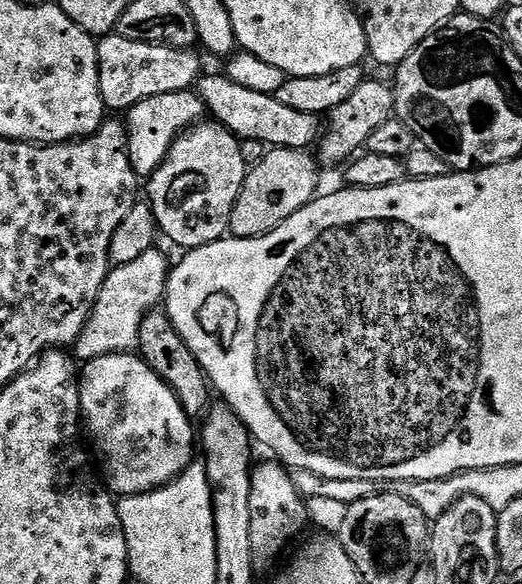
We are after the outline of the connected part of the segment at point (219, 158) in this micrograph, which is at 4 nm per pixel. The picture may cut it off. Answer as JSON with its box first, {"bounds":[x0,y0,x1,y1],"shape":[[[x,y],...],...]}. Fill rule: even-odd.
{"bounds":[148,123,248,251],"shape":[[[199,123],[196,125],[191,125],[186,132],[180,134],[178,138],[174,140],[174,145],[168,151],[168,155],[164,159],[164,163],[157,169],[153,175],[148,179],[148,185],[150,185],[150,198],[148,198],[148,204],[150,209],[154,212],[154,217],[158,220],[158,227],[161,236],[167,237],[174,245],[179,245],[179,250],[189,251],[192,249],[199,249],[204,247],[208,243],[213,241],[220,241],[223,237],[227,236],[228,230],[230,228],[230,216],[234,210],[234,204],[236,199],[240,195],[240,191],[244,187],[246,182],[246,175],[248,172],[248,166],[244,155],[242,154],[242,141],[235,137],[234,134],[229,133],[225,125],[219,125],[217,123]]]}

